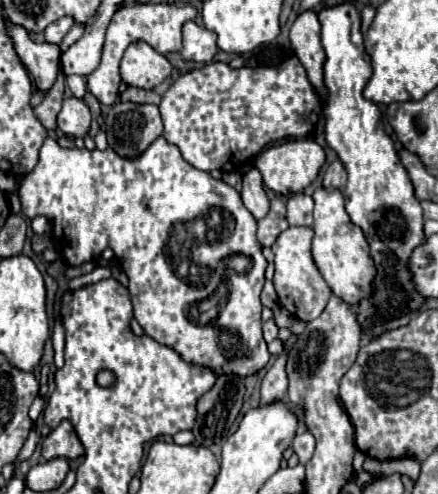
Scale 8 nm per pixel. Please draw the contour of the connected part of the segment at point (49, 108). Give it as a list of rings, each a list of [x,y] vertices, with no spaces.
[[[60,65],[54,85],[46,91],[46,97],[42,99],[42,103],[34,107],[34,115],[44,125],[44,129],[56,129],[56,115],[60,113],[60,105],[62,105],[62,97],[64,97],[64,81],[66,81],[66,75]]]

